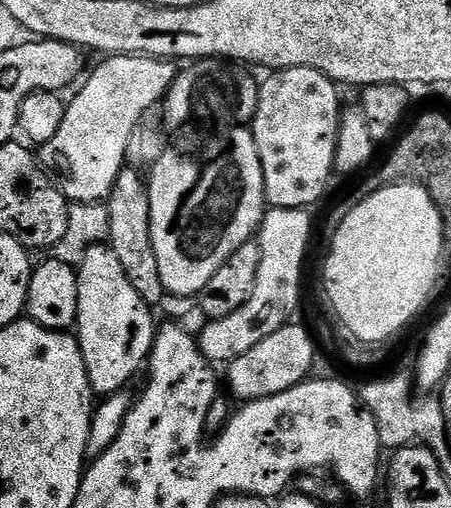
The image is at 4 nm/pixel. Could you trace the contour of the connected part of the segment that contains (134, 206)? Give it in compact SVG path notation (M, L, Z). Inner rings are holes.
M126 166L125 170L119 173L111 189L106 207L108 209L108 244L139 297L142 297L144 303L150 307L156 307L164 298L166 299L167 292L159 274L154 243L151 241L151 201L146 176L133 167Z

